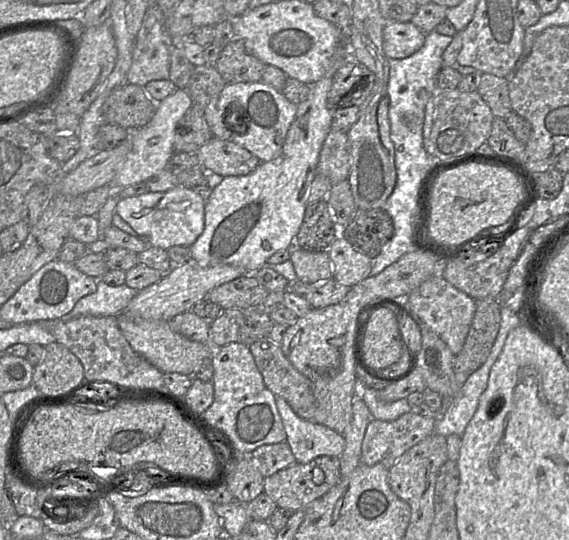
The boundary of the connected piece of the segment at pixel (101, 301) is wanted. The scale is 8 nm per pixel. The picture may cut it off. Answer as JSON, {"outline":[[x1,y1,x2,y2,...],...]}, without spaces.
{"outline":[[98,279,96,292,81,298,70,312,59,320,69,321,81,316,117,316,137,293,137,290,125,284,112,287]]}

